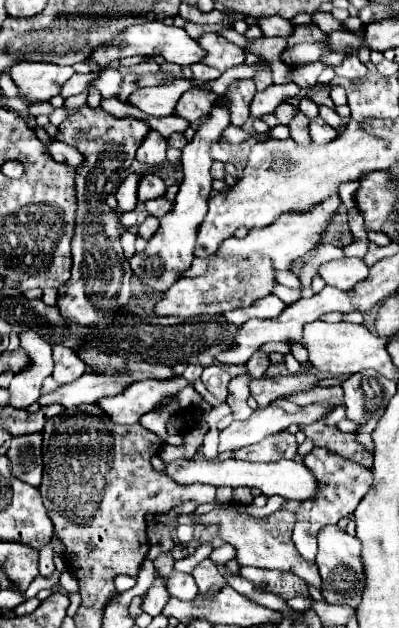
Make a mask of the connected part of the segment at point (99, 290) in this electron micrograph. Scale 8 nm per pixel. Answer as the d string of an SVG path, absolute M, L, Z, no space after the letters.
M82 106L70 114L54 136L58 142L78 148L86 160L76 170L76 230L72 238L72 276L60 286L60 314L82 326L108 324L114 318L114 312L128 304L130 298L130 276L132 270L128 260L122 254L120 236L118 236L118 218L112 208L106 204L106 196L112 192L118 174L134 162L134 154L150 132L150 124L136 118L114 118L112 114L100 108Z

